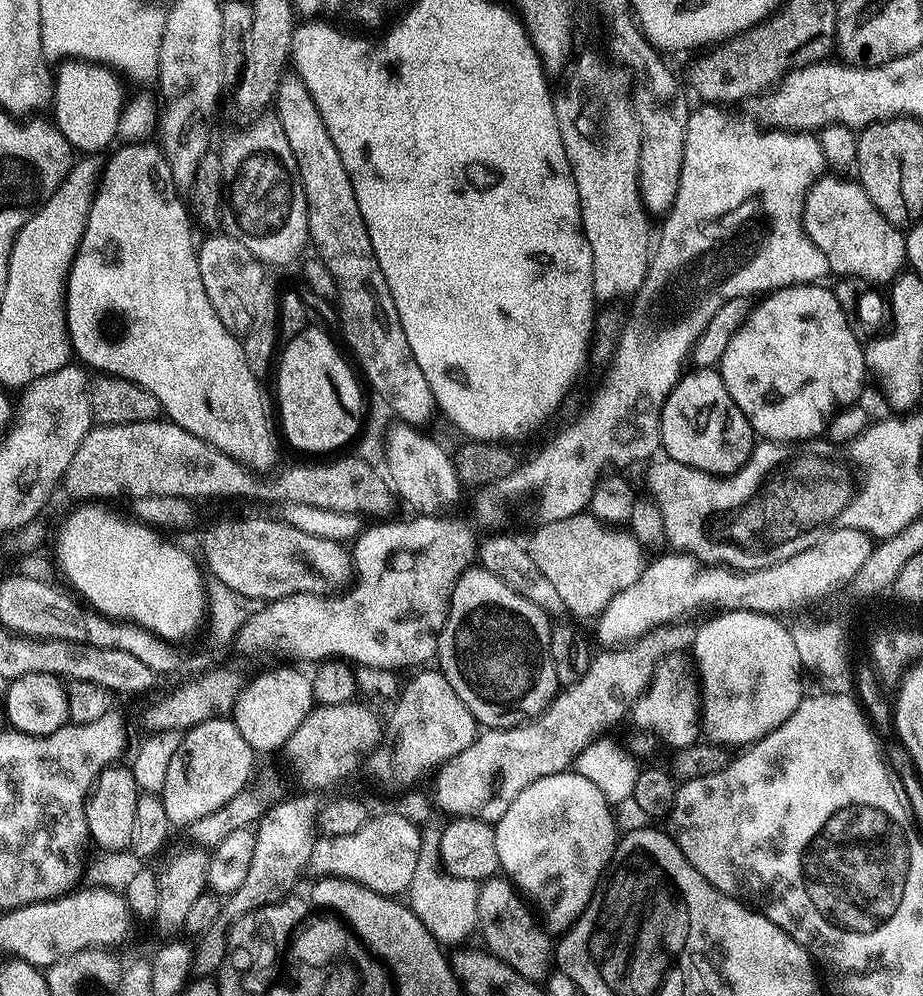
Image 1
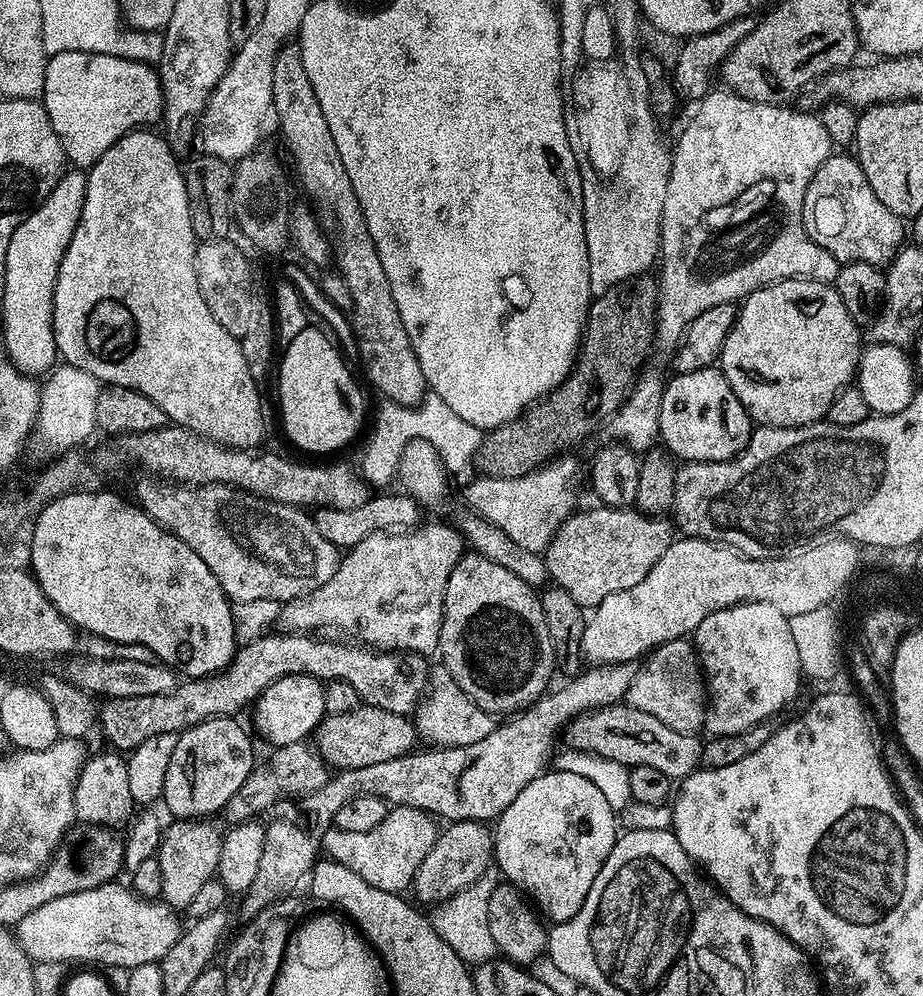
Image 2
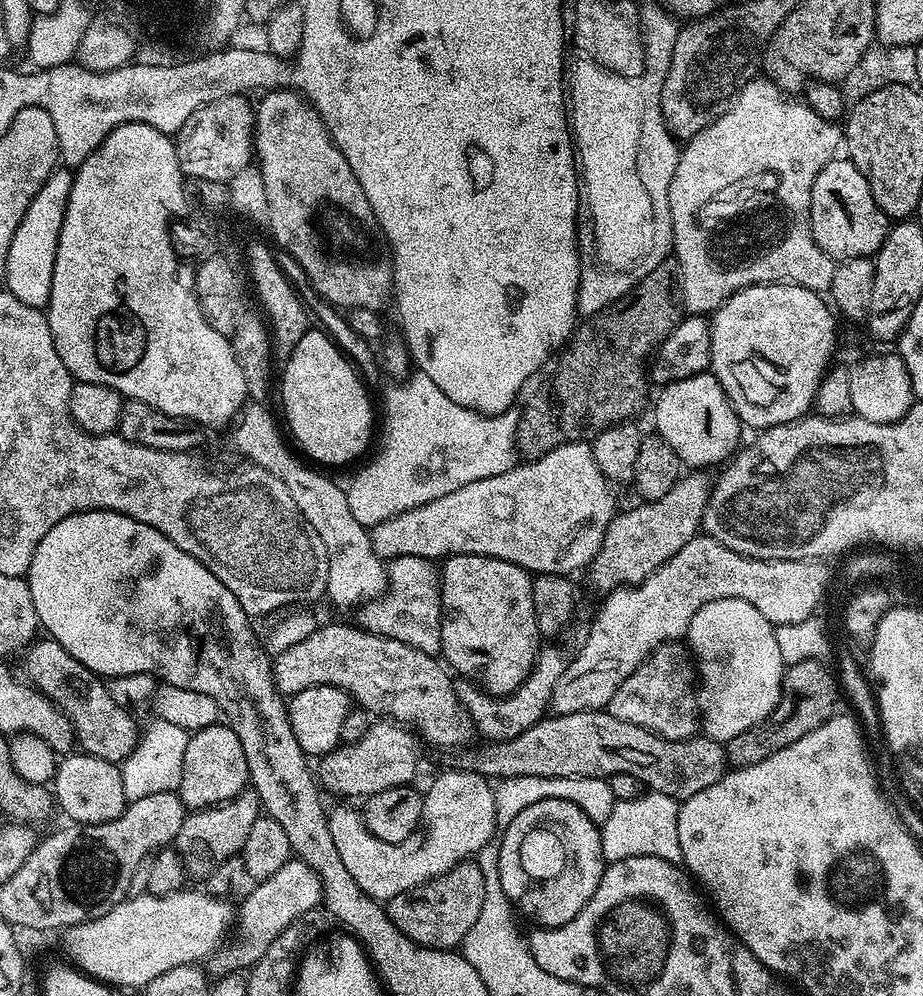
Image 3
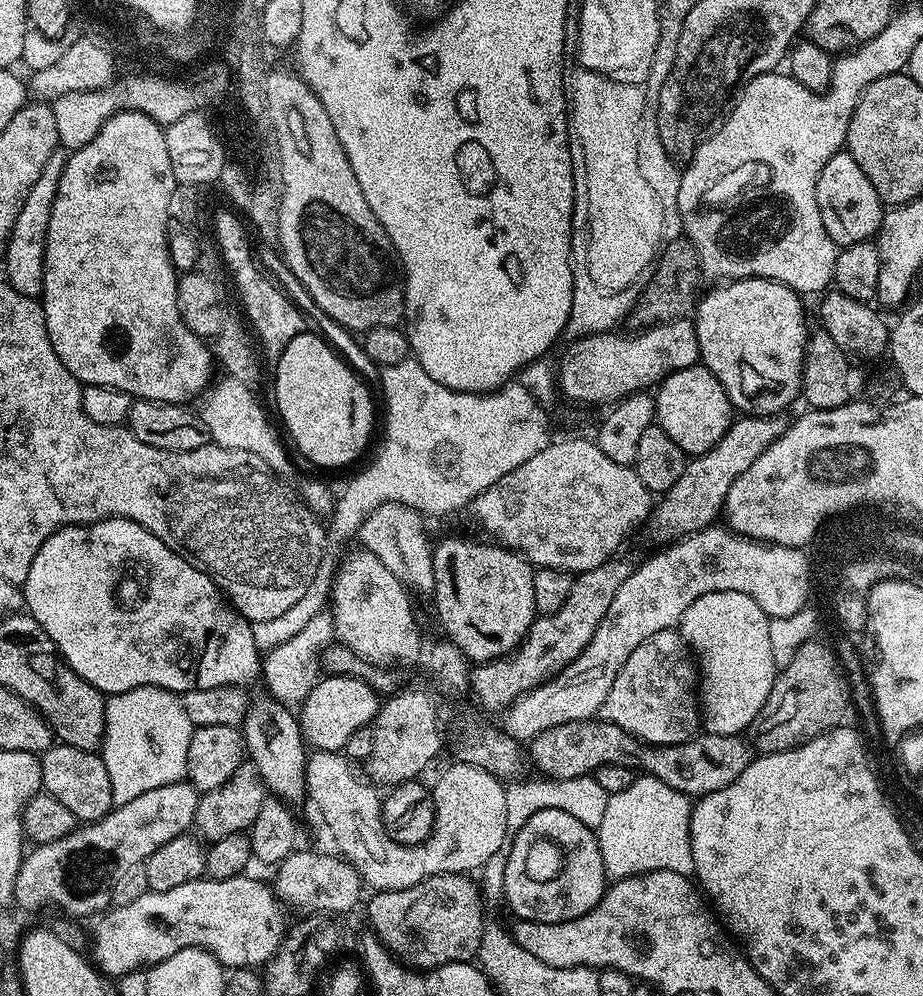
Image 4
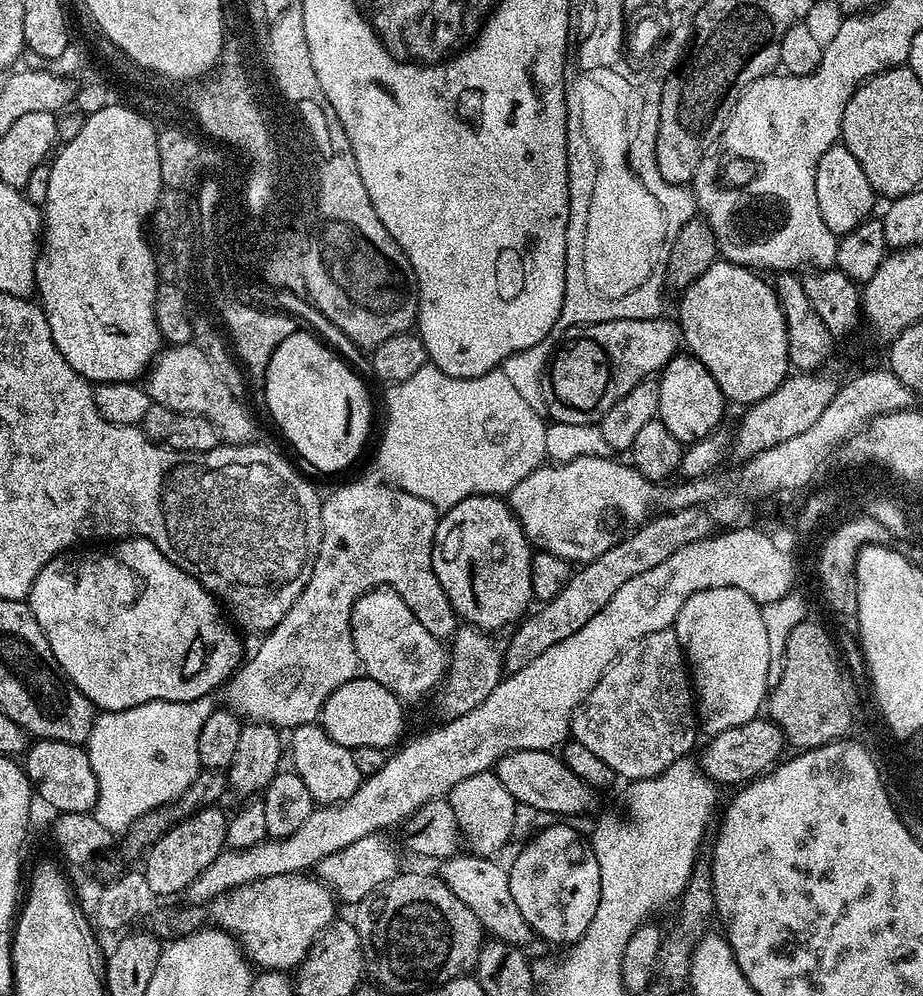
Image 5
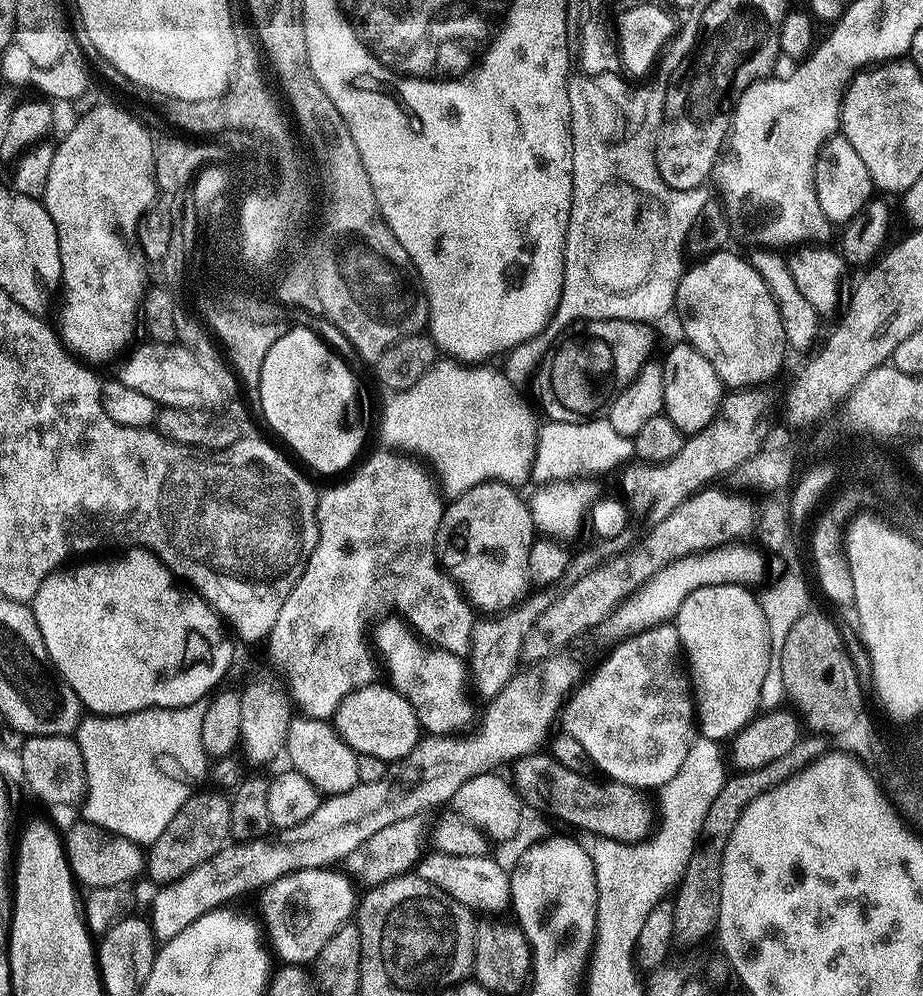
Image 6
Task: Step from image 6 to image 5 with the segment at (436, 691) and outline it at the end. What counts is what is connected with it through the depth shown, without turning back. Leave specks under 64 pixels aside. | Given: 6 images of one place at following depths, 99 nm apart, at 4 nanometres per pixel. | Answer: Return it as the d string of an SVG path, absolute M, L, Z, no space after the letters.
M390 587L371 588L354 602L352 637L363 675L386 686L405 705L416 704L423 696L431 697L448 671L450 656L445 645L440 645L441 637L430 634L414 618L414 610Z

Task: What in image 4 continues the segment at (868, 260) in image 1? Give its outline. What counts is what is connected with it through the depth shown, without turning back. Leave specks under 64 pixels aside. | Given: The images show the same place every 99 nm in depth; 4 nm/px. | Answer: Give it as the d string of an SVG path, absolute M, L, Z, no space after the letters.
M846 150L836 152L822 166L822 174L818 174L816 197L818 214L822 214L822 226L826 226L826 234L830 234L836 245L872 240L879 233L885 205L878 190L870 186L870 178L862 174L862 166L858 166L858 162L854 162Z

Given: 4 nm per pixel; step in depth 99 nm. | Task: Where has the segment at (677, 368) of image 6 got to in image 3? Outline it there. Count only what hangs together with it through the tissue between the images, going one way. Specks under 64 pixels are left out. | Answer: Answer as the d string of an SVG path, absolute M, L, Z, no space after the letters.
M711 371L676 380L663 385L659 391L654 432L674 450L681 465L692 470L708 470L711 464L727 461L737 451L742 425L718 378Z

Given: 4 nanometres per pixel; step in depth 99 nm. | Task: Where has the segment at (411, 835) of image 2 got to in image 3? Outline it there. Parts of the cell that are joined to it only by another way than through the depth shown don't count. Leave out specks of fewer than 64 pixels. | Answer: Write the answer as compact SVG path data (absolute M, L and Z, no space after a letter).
M451 770L444 772L432 785L424 797L424 818L422 827L410 839L401 844L382 842L370 834L364 824L364 817L359 811L352 808L336 808L327 813L330 826L330 838L334 838L334 846L338 850L338 858L342 858L342 866L350 870L350 878L358 882L358 886L373 900L387 902L393 900L398 894L409 892L428 883L436 876L451 870L455 864L463 864L469 858L475 857L484 846L494 840L498 829L495 822L495 794L494 788L485 777L476 772L461 772Z

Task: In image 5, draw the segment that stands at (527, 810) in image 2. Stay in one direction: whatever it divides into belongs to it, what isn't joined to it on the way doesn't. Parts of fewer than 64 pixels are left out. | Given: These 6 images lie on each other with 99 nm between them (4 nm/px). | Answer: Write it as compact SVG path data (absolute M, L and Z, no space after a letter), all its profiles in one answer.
M552 822L545 832L537 831L519 850L516 861L508 868L510 894L514 894L520 901L522 918L528 920L533 930L544 928L544 936L556 944L572 946L581 940L584 931L590 926L594 918L594 910L598 910L600 901L600 879L598 878L598 858L594 858L591 843L584 840L571 828L568 822Z

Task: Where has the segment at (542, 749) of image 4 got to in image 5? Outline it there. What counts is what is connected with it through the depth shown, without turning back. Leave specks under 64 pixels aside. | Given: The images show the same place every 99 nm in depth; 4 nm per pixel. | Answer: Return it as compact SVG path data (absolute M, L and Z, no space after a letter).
M757 718L742 726L734 726L707 741L704 753L698 756L700 771L712 779L713 784L736 784L743 786L758 776L776 767L778 761L785 755L786 741L784 731L773 720Z

